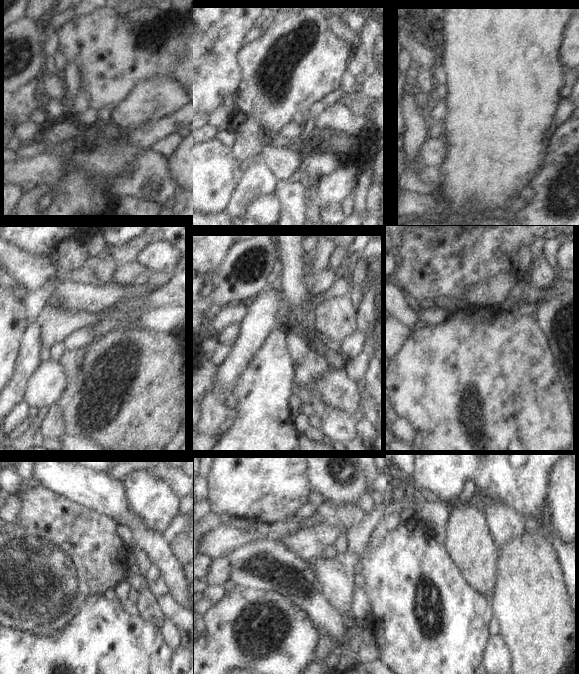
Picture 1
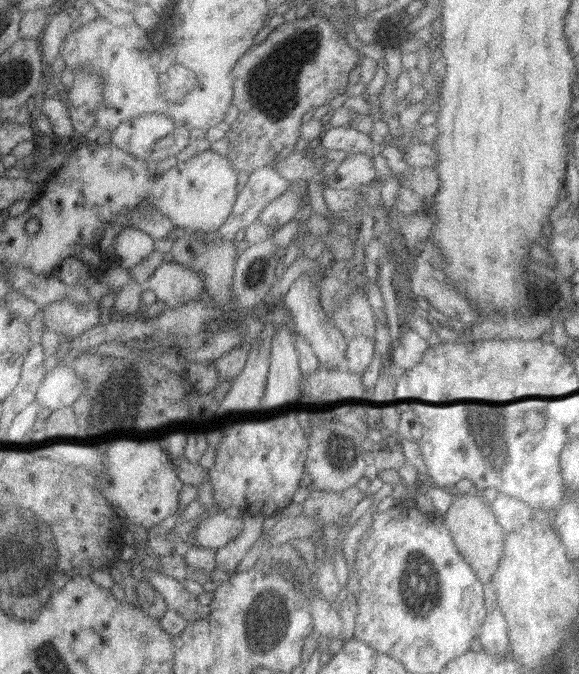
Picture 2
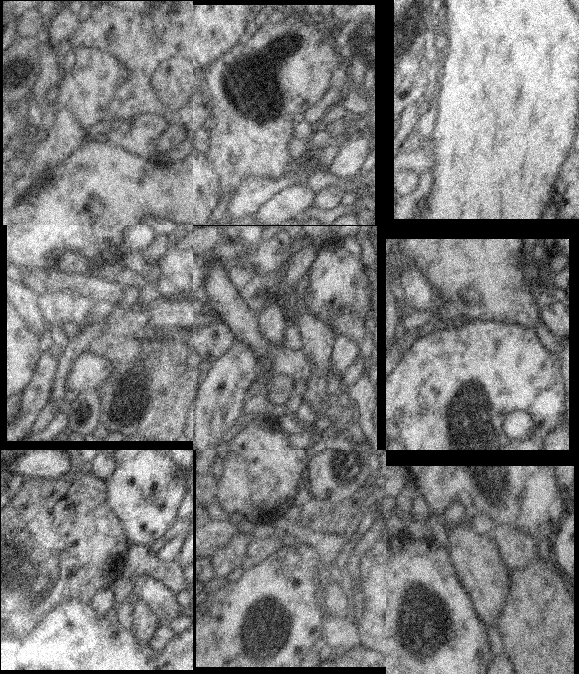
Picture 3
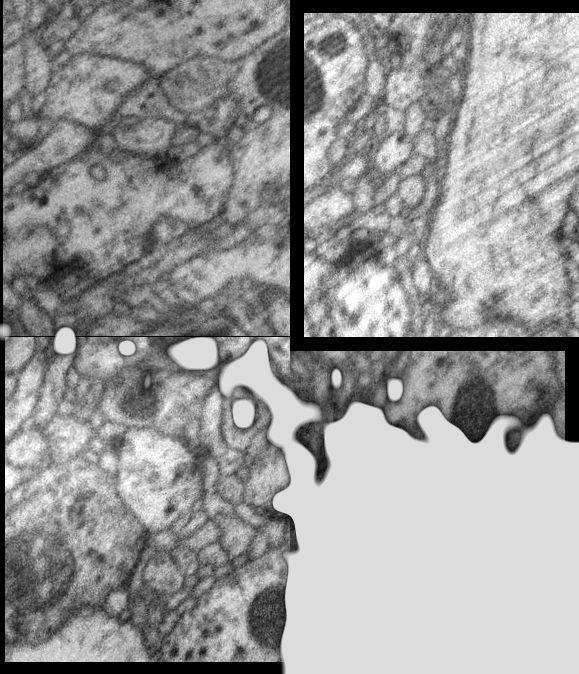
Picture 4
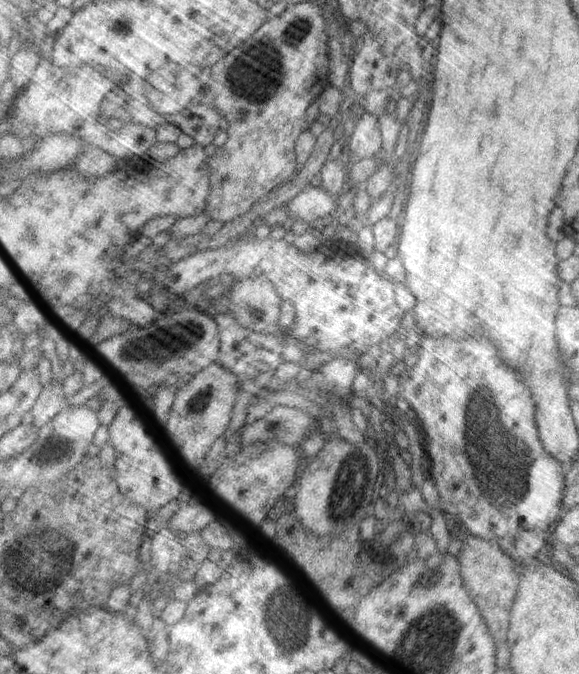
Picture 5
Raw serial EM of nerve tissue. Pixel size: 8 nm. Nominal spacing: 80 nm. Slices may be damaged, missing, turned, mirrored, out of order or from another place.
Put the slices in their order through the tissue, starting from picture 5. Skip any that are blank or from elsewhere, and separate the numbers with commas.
5, 4, 3, 2, 1

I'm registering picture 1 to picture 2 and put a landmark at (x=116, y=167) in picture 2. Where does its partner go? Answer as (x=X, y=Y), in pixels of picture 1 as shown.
(x=122, y=143)

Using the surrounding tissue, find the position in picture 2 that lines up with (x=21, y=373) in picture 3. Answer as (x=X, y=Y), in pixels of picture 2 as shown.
(x=0, y=383)

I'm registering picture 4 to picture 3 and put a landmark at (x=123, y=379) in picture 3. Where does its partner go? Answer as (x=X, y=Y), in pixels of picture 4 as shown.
(x=126, y=374)

